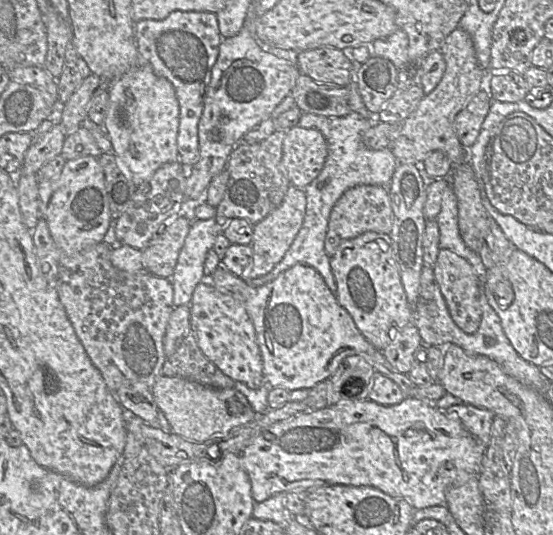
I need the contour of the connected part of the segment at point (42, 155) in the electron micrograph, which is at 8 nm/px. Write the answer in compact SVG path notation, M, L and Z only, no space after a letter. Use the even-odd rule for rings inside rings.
M59 118L52 129L35 138L25 153L20 174L36 173L45 163L59 156L67 135Z

